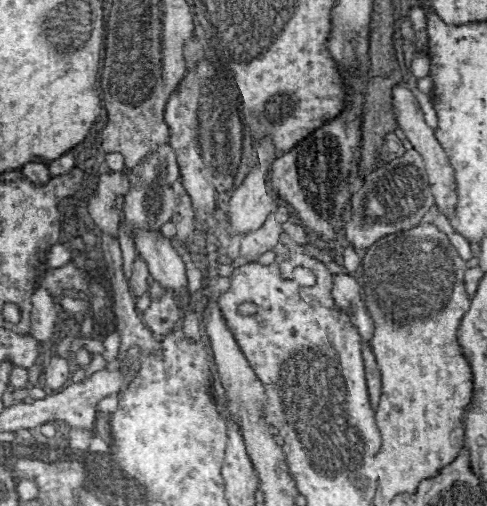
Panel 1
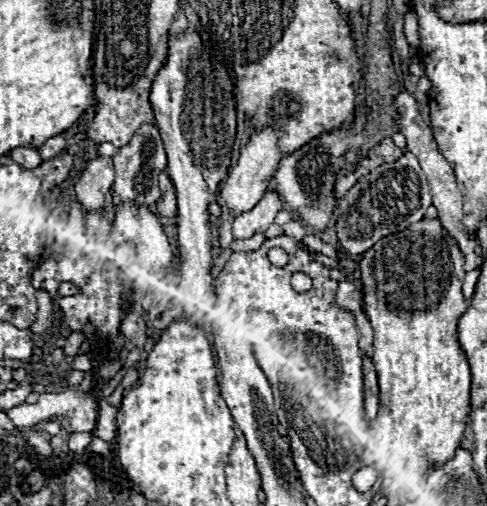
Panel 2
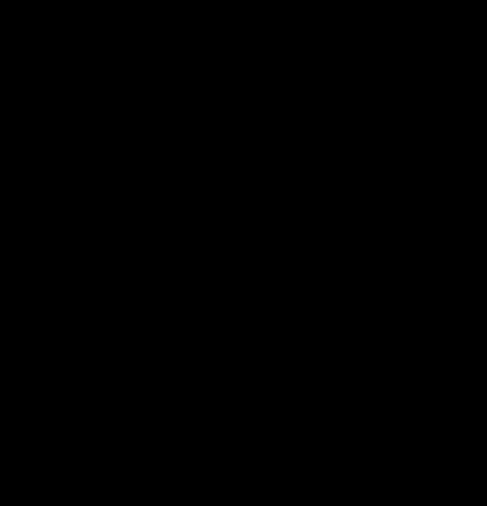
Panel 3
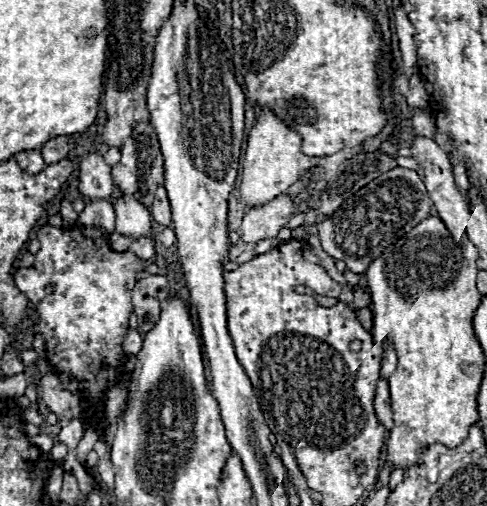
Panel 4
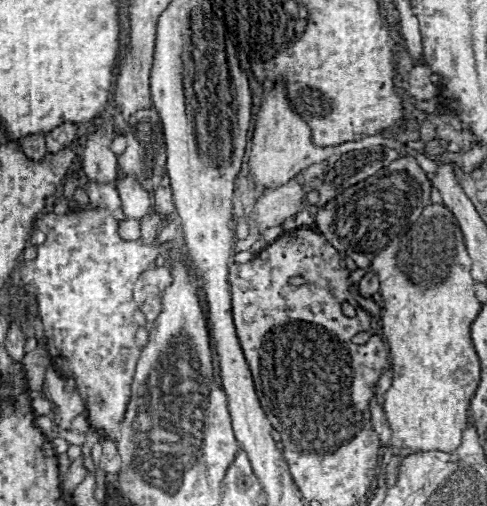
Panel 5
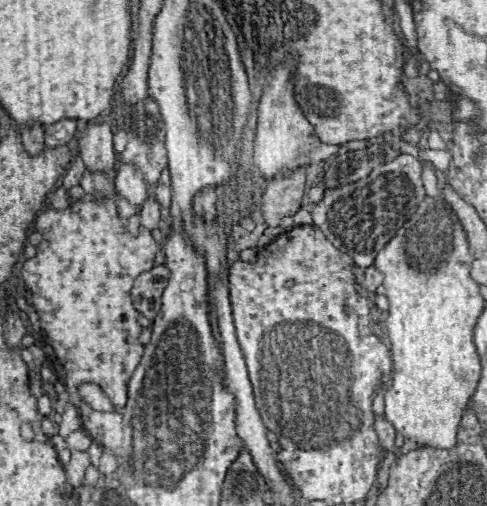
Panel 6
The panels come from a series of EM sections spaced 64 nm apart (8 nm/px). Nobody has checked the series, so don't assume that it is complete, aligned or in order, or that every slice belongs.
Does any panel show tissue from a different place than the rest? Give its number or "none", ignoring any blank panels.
none

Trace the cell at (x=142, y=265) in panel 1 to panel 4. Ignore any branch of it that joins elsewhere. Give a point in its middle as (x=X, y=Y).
(x=144, y=249)

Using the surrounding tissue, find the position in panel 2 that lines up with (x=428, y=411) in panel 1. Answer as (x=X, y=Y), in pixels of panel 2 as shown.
(x=425, y=414)

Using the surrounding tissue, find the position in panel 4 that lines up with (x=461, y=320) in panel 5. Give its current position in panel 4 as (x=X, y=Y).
(x=466, y=312)

